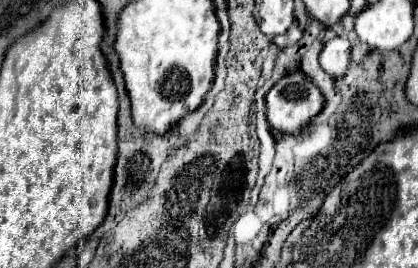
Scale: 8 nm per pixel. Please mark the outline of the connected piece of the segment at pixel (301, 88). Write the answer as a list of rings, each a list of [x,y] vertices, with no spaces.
[[[288,73],[284,75],[266,95],[266,117],[270,127],[280,135],[298,135],[320,111],[324,109],[324,97],[320,95],[318,87],[306,79],[302,73]]]

